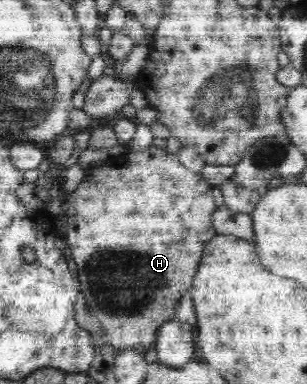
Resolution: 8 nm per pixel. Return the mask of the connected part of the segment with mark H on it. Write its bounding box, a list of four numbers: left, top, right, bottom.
[64,145,218,355]

